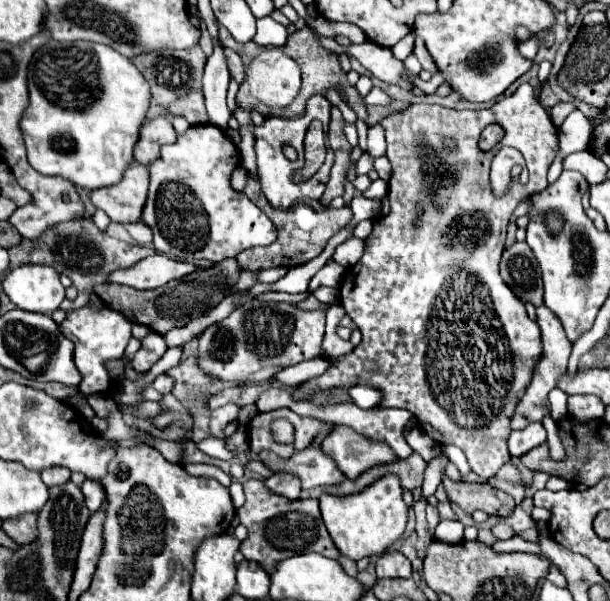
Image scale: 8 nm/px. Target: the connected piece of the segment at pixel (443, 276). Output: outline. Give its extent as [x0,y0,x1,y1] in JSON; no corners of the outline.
[292,83,558,481]

